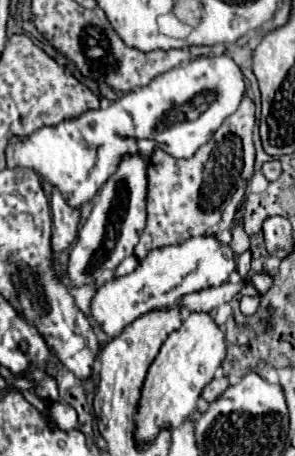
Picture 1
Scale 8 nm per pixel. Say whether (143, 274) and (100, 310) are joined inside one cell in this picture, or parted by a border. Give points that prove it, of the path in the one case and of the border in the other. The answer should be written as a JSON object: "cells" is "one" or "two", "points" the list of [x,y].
{"cells":"one","points":[[113,296],[103,315]]}

